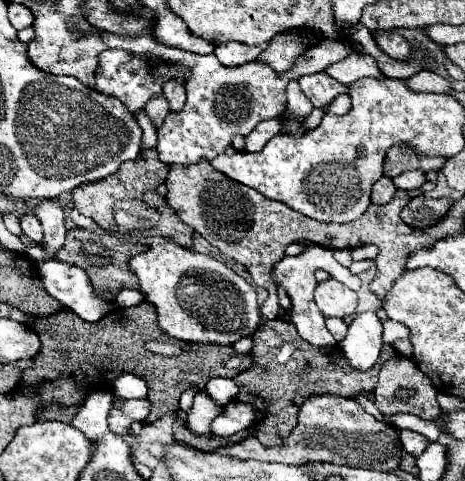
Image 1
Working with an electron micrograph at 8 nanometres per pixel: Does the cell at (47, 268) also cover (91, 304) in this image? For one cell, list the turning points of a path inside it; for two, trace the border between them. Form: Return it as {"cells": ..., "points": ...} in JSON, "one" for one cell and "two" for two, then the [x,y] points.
{"cells":"one","points":[[69,283]]}

